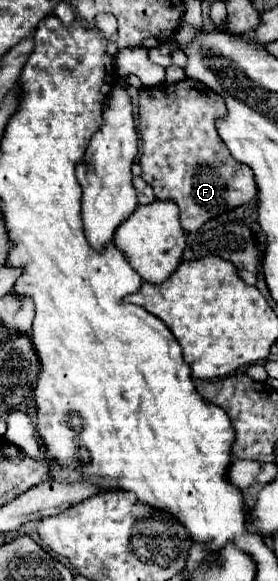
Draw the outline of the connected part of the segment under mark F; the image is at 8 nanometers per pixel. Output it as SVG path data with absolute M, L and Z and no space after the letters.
M185 78L181 82L169 84L161 82L147 92L139 94L139 130L143 138L143 152L141 152L141 168L143 180L151 184L155 196L159 200L175 200L179 206L181 226L185 232L197 232L207 220L221 216L223 212L245 206L257 196L257 186L253 180L253 170L241 162L237 162L227 146L223 144L221 136L215 130L215 118L225 114L225 102L219 94L211 88L203 86L197 80Z

